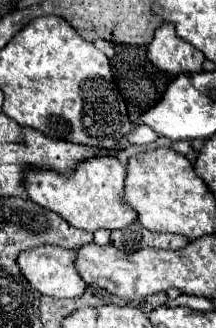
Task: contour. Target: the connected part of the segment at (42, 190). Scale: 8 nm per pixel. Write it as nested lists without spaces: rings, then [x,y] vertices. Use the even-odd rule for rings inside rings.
[[[92,157],[88,161],[80,161],[76,169],[68,175],[56,173],[52,169],[24,169],[24,187],[28,199],[36,205],[58,213],[70,225],[78,229],[86,229],[94,233],[96,229],[124,229],[136,219],[136,211],[128,205],[120,203],[120,195],[124,191],[126,167],[116,157]]]

